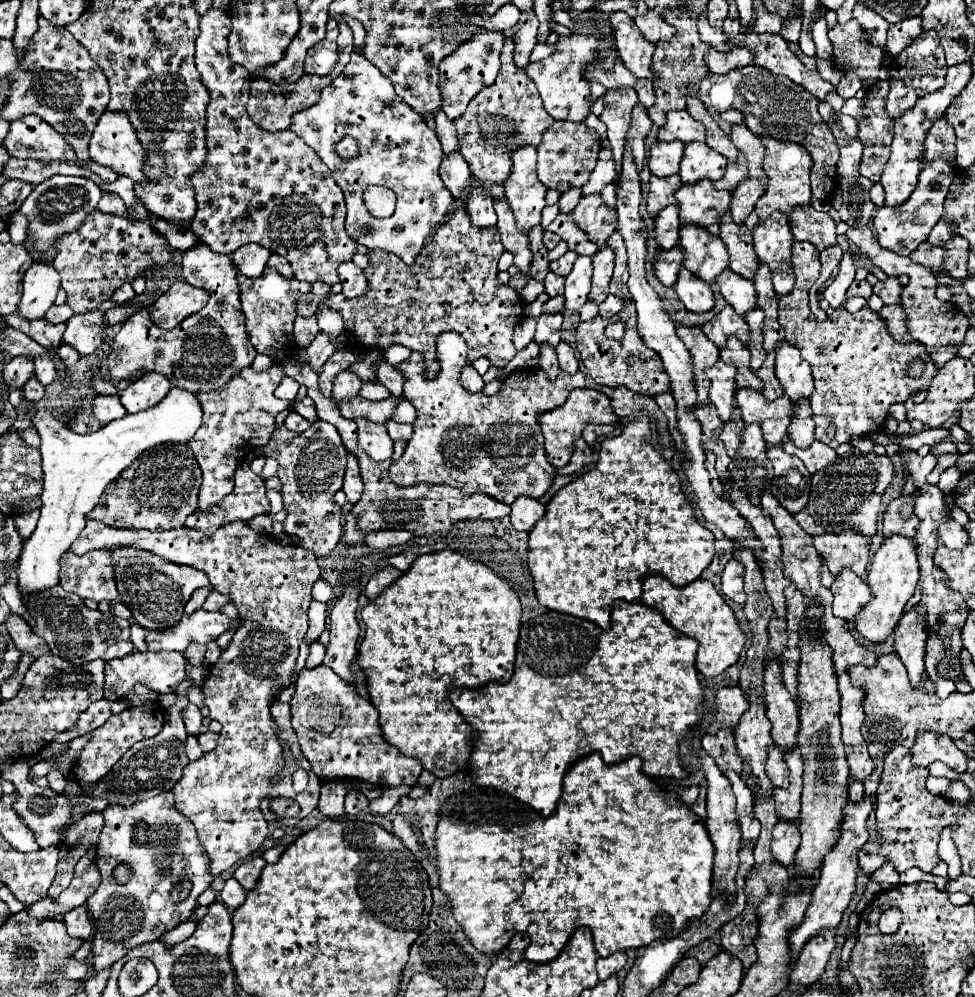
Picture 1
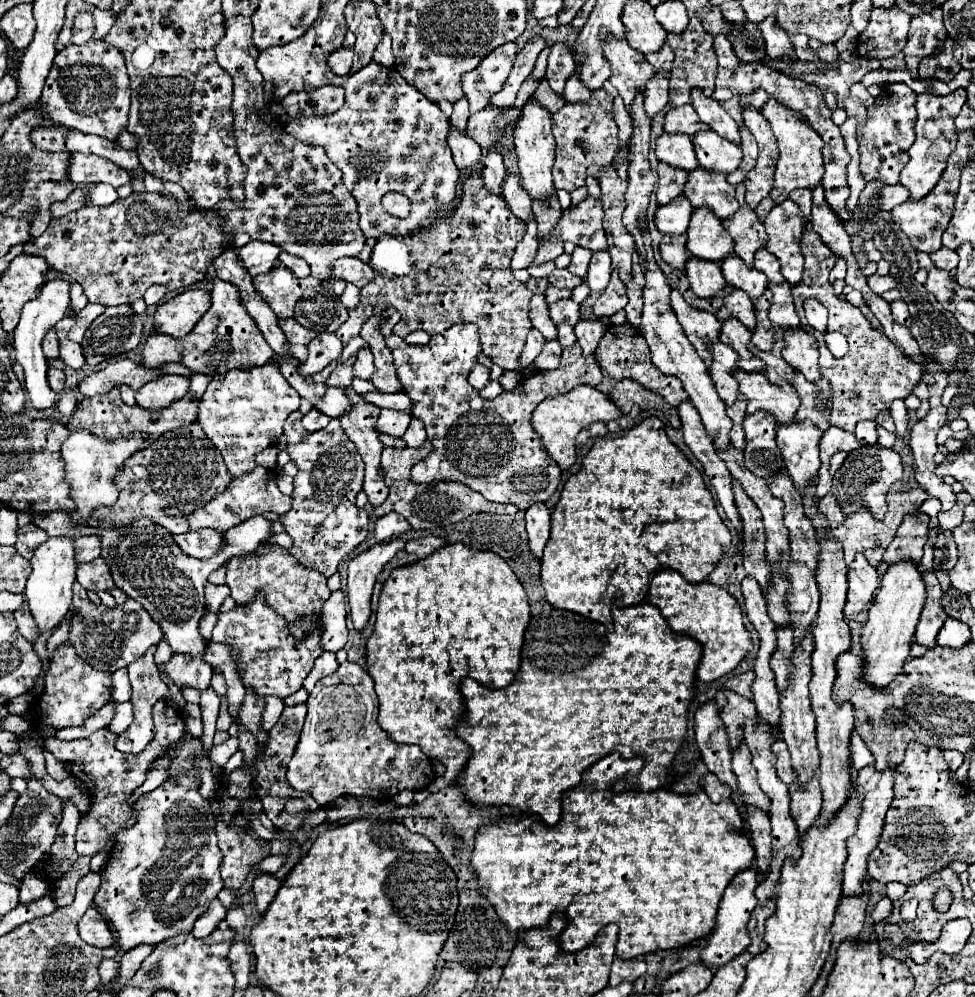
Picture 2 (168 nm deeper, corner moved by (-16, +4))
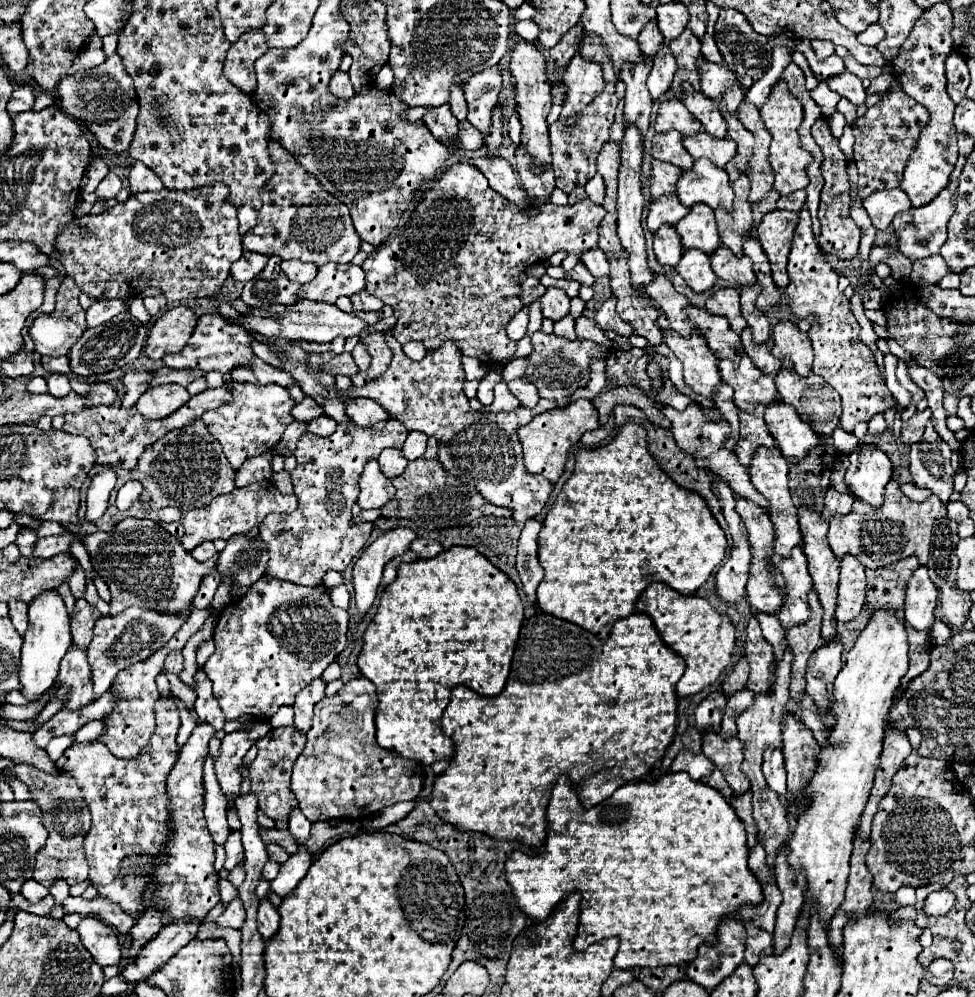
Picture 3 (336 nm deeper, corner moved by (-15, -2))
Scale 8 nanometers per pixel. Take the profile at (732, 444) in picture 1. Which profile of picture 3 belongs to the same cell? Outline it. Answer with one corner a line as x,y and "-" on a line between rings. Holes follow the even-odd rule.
721,384
721,388
719,388
717,396
713,398
713,402
719,408
719,412
723,414
723,418
731,424
731,436
725,442
725,448
733,450
737,440
739,440
739,416
737,416
739,408
733,404
733,390
727,384

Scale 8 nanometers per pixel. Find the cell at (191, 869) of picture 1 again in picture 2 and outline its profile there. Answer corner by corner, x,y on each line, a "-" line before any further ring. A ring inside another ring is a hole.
176,776
162,782
150,794
144,794
134,804
136,824
118,832
108,864
102,870
102,884
94,896
94,904
112,924
122,952
138,944
160,944
176,934
190,932
194,922
208,910
210,902
224,888
220,878
222,852
216,844
216,822
210,812
210,802
198,792
200,782
192,776

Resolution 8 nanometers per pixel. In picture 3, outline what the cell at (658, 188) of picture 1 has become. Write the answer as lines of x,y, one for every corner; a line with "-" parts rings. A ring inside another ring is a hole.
653,160
653,180
651,180
651,198
659,200
661,196
673,196
677,192
677,182
683,172
669,164

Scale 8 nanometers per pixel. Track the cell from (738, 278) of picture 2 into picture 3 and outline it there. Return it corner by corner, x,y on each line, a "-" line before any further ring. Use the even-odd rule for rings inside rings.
721,246
715,254
711,254
711,266
719,278
727,280
735,288
745,288
757,282
751,260
747,260
747,256
737,258
727,246

